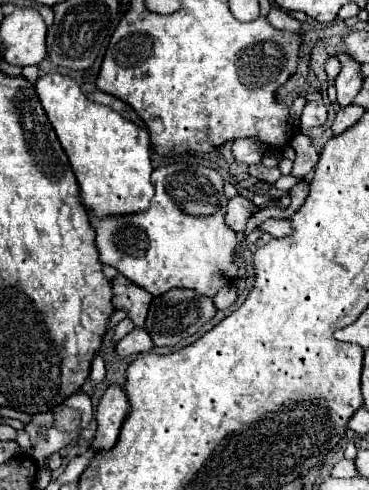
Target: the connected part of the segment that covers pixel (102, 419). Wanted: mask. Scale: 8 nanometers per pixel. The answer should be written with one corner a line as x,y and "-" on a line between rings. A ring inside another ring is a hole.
109,386
97,406
97,432
91,450
109,450
117,438
121,424
129,412
129,402
119,386

